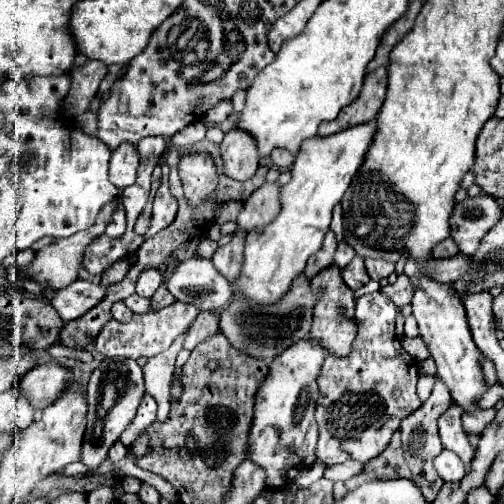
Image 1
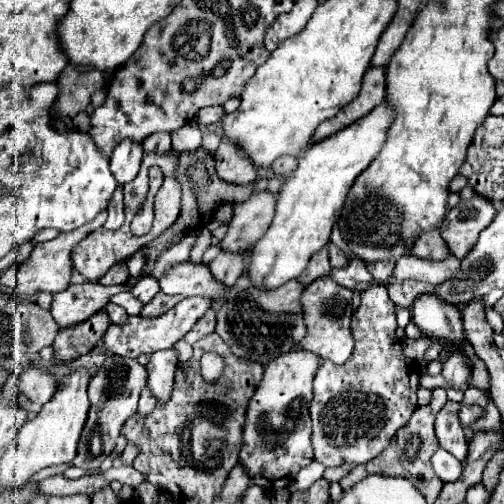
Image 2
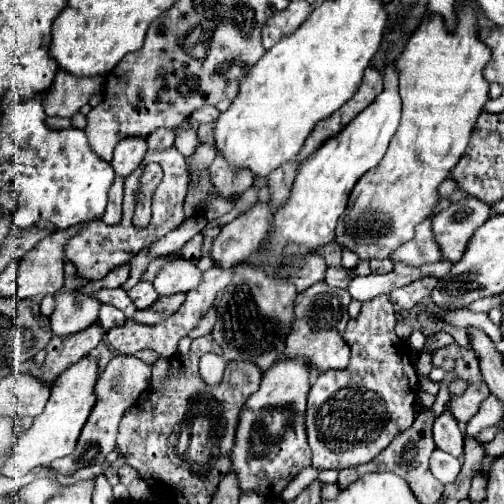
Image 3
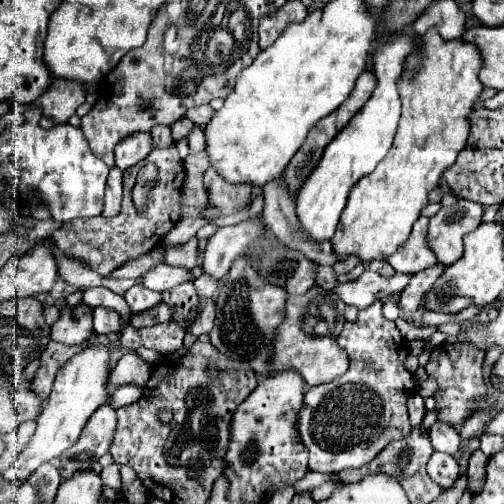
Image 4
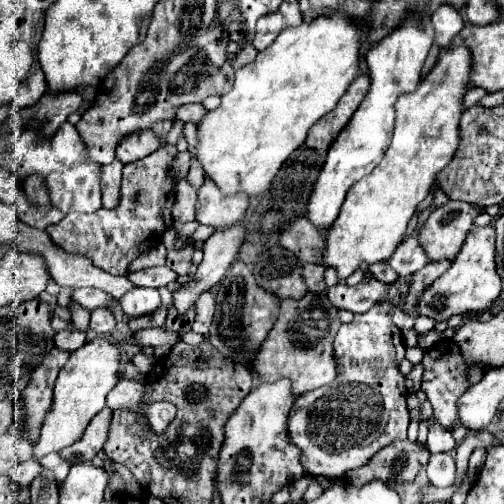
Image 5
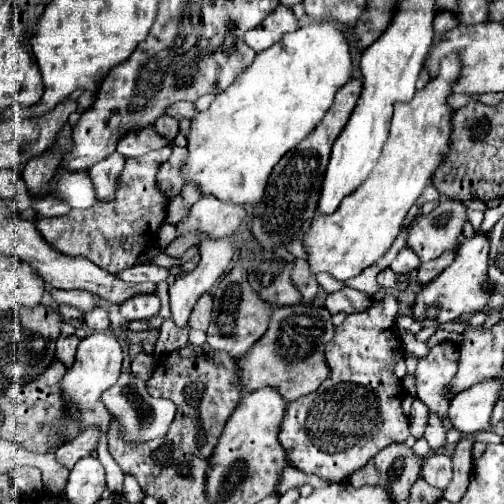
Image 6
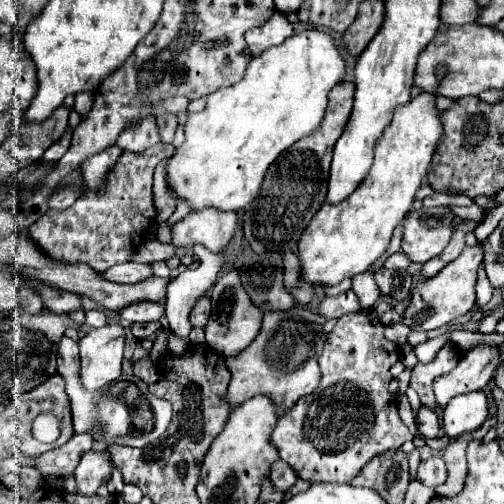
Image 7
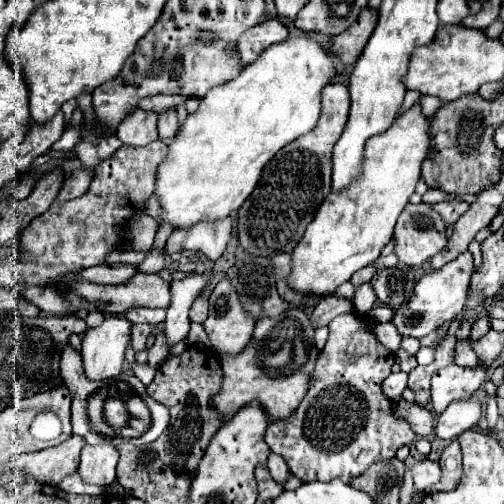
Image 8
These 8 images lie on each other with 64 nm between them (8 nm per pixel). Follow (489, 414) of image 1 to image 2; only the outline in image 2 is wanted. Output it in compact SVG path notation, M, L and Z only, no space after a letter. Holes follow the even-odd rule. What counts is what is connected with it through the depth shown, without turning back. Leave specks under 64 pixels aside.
M462 406L460 410L460 422L464 428L472 428L472 424L484 414L484 410L480 406Z

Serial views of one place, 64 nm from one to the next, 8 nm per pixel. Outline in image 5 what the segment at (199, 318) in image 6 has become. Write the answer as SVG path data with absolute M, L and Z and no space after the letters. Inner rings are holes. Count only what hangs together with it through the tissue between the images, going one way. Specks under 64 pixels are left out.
M202 292L196 300L196 320L192 324L192 330L198 334L208 334L212 318L214 318L214 296L210 292Z

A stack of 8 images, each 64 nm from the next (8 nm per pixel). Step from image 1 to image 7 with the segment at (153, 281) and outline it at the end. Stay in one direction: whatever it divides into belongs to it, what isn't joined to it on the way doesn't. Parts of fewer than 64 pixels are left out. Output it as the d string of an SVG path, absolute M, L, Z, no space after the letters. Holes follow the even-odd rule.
M134 302L126 308L120 310L120 316L122 320L126 322L152 322L152 320L158 320L164 312L164 304L162 302Z

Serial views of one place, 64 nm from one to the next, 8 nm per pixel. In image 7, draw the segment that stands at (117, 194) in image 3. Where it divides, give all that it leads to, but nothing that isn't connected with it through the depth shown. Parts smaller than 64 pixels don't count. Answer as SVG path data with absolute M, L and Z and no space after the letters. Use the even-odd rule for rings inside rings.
M114 144L112 148L108 148L108 152L102 152L100 156L94 156L92 160L88 160L88 164L82 164L82 176L84 176L86 186L90 190L102 190L106 186L104 180L108 178L108 172L116 166L120 156L122 152Z

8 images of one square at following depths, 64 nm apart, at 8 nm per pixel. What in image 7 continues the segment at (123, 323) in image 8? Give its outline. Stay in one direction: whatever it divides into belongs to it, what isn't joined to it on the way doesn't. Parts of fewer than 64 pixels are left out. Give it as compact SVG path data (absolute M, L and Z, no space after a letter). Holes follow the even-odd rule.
M108 324L88 332L80 340L80 384L94 392L118 380L122 352L124 330L120 324Z

